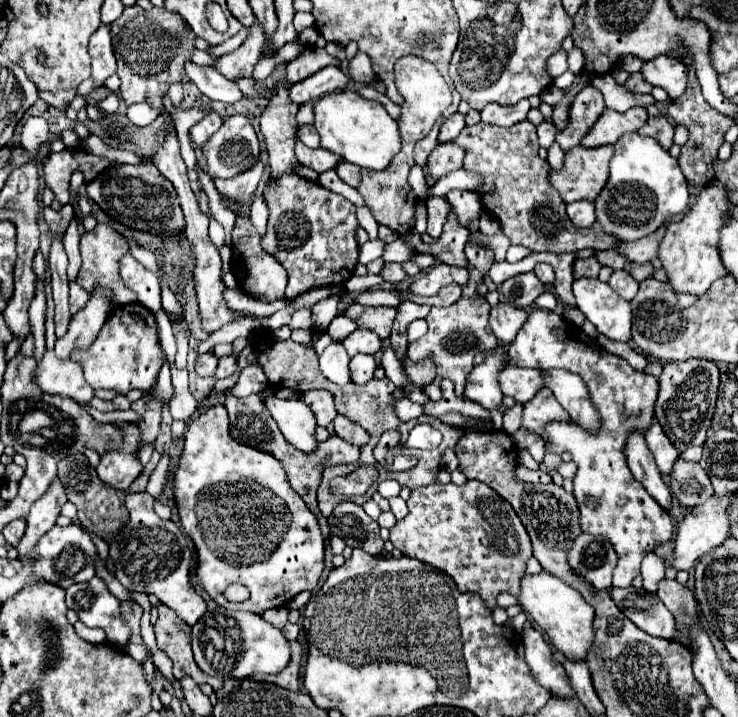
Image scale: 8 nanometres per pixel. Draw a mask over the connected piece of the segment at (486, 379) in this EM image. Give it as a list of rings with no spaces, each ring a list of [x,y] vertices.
[[[497,346],[495,350],[489,350],[487,360],[481,366],[475,366],[469,374],[467,386],[465,386],[465,398],[471,402],[477,402],[485,410],[491,412],[496,430],[503,430],[503,414],[499,410],[499,404],[503,400],[499,384],[497,384],[497,372],[501,370],[503,364],[503,346]]]

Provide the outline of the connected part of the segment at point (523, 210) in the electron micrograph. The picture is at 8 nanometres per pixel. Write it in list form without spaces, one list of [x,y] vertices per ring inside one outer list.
[[[521,120],[511,128],[493,124],[473,124],[465,126],[453,144],[465,148],[463,168],[477,172],[483,184],[473,190],[481,196],[481,204],[489,216],[493,216],[501,232],[511,240],[511,244],[521,244],[533,252],[575,252],[581,248],[607,250],[617,244],[609,234],[603,234],[601,226],[595,222],[589,228],[575,228],[565,214],[565,202],[547,182],[549,164],[539,158],[539,142],[535,126],[529,120]]]

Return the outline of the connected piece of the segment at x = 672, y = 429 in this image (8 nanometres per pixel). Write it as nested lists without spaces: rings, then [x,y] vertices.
[[[687,360],[687,362],[667,362],[663,374],[659,376],[659,398],[655,404],[655,418],[661,424],[673,446],[683,452],[689,444],[701,446],[705,442],[705,432],[711,426],[719,392],[719,368],[711,360]]]

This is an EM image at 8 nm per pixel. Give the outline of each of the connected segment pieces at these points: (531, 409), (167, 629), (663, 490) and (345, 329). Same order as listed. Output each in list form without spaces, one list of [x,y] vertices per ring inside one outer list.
[[[541,388],[541,392],[537,392],[537,396],[533,396],[533,400],[523,404],[523,418],[521,418],[523,426],[541,434],[543,426],[547,422],[553,420],[569,420],[569,414],[565,412],[565,408],[555,400],[553,392],[549,388]]]
[[[157,604],[159,618],[155,622],[157,646],[173,660],[173,676],[181,680],[181,676],[191,676],[197,684],[209,684],[213,690],[223,686],[223,680],[207,676],[203,678],[201,668],[197,668],[191,652],[191,626],[185,624],[171,608],[165,604]]]
[[[641,434],[629,436],[627,446],[625,446],[625,456],[627,456],[627,464],[629,464],[635,480],[639,480],[645,486],[645,490],[659,502],[659,506],[665,512],[671,512],[673,494],[671,494],[669,486],[665,484],[661,472],[657,470],[653,454],[649,452],[645,438]]]
[[[335,316],[333,322],[329,324],[329,328],[325,330],[325,334],[329,334],[335,342],[341,342],[345,336],[349,336],[355,330],[355,322],[349,320],[347,316]]]

